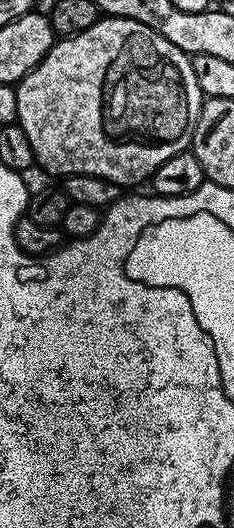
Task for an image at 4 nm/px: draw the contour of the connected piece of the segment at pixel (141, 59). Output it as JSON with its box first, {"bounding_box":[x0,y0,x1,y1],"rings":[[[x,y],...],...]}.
{"bounding_box":[16,16,203,188],"rings":[[[101,16],[98,17],[95,24],[91,24],[91,28],[87,28],[87,32],[79,32],[70,38],[54,41],[53,47],[49,49],[47,56],[43,56],[41,63],[27,77],[16,83],[17,99],[19,100],[16,125],[21,126],[23,132],[27,132],[27,140],[31,140],[36,165],[38,167],[46,166],[51,173],[61,174],[60,176],[70,174],[99,176],[117,183],[122,188],[133,186],[136,182],[143,181],[144,178],[145,181],[152,179],[159,164],[171,160],[171,156],[175,156],[179,152],[189,150],[193,141],[193,129],[199,120],[203,95],[199,84],[195,84],[195,72],[191,72],[189,59],[190,55],[175,48],[175,44],[171,44],[171,40],[159,36],[159,32],[147,28],[147,24],[139,24],[130,18]]]}

